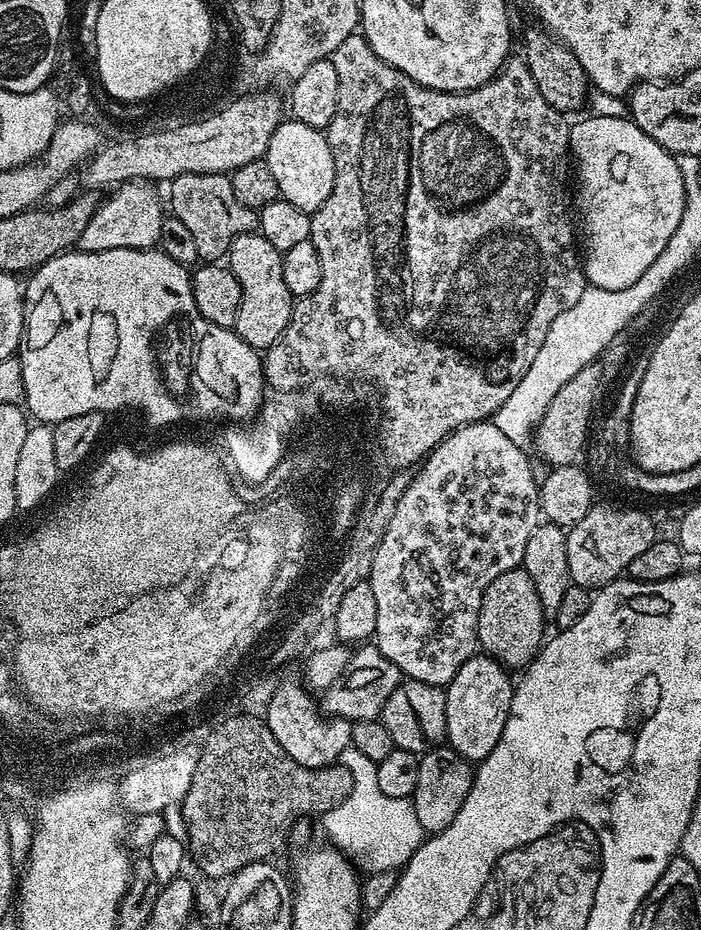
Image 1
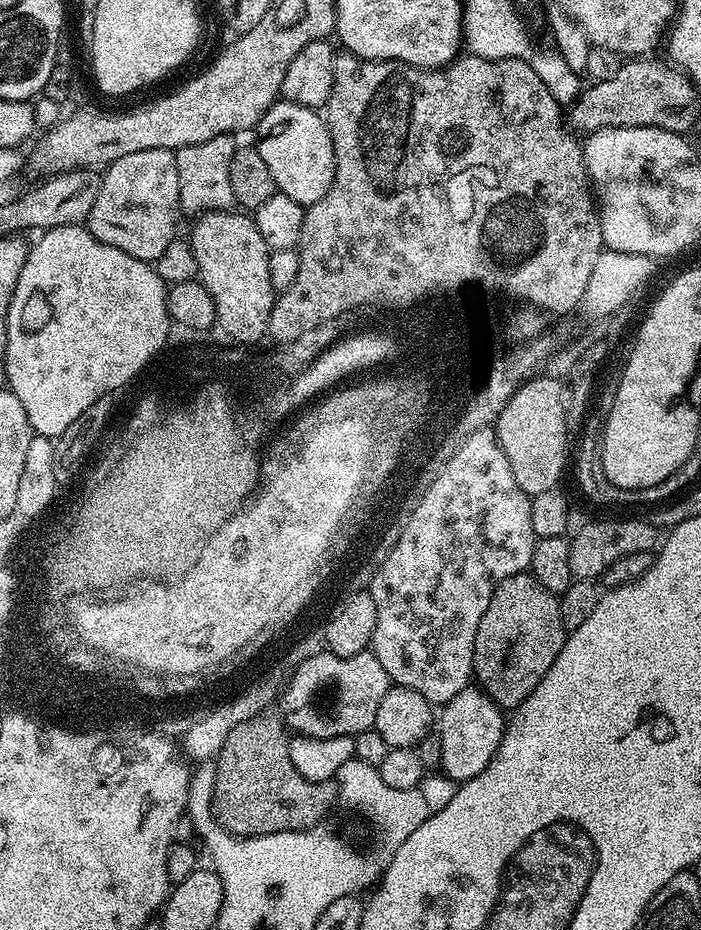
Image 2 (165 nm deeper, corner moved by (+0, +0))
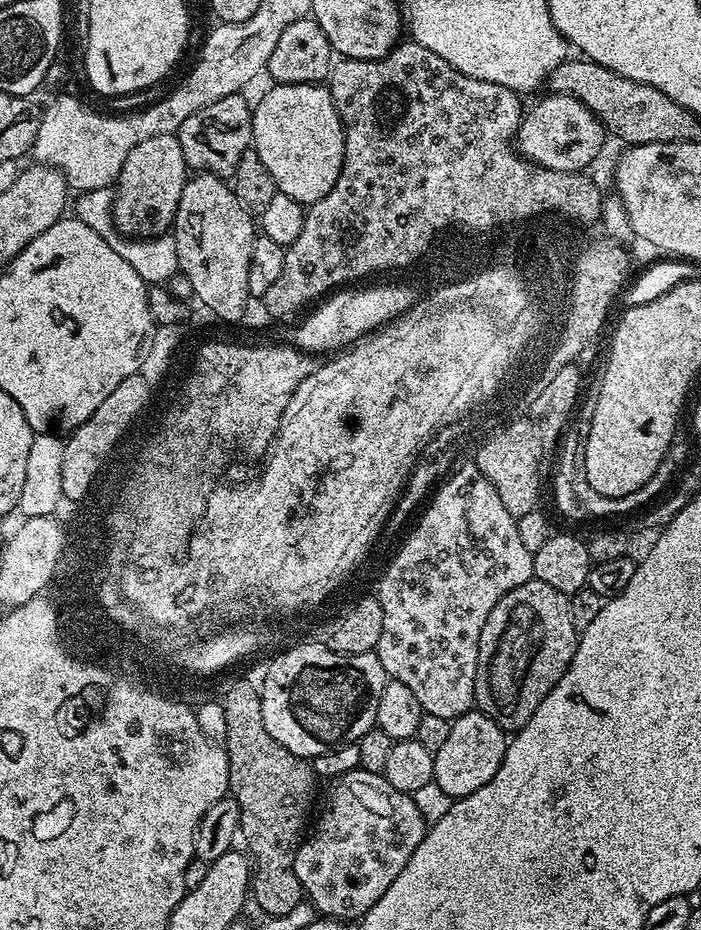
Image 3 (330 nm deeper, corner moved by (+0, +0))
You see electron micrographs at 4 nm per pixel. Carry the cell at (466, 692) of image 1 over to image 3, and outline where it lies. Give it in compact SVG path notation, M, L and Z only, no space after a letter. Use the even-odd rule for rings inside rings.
M473 710L462 714L450 723L450 735L434 755L434 784L448 795L448 798L459 798L474 794L478 786L486 786L498 766L502 766L504 751L508 749L508 740L503 728L498 727L484 712Z

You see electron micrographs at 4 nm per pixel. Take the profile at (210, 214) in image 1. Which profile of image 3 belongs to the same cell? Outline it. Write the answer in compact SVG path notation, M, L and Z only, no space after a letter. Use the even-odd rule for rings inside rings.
M244 94L218 98L218 102L210 102L210 106L202 106L175 132L182 146L184 161L193 173L211 172L221 178L231 177L238 166L238 158L249 151L252 143L252 114L254 108Z

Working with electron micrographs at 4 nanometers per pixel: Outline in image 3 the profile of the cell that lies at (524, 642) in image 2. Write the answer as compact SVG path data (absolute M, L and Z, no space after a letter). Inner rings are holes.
M535 578L510 590L498 606L490 610L490 618L486 618L486 626L482 626L474 682L475 707L505 733L519 732L570 666L577 639L578 630L574 622L570 622L565 593Z

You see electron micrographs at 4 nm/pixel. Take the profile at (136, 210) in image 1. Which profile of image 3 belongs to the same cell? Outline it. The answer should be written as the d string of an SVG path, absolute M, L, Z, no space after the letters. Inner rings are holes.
M158 134L158 138L146 138L146 142L138 142L126 162L122 162L120 176L114 185L112 198L112 221L123 235L129 238L151 238L167 233L173 227L178 198L182 198L184 182L190 175L188 163L184 161L182 146L175 134Z

